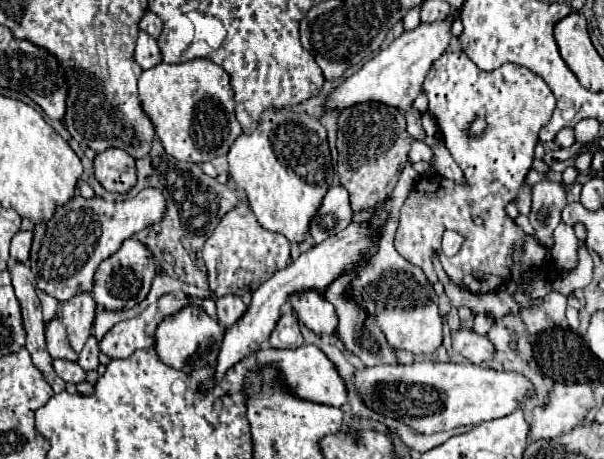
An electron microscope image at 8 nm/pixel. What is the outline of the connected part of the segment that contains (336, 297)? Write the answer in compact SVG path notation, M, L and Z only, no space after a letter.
M355 270L343 274L341 278L337 278L337 280L325 290L327 300L331 300L331 304L333 304L335 310L337 310L337 316L339 316L339 334L341 334L341 340L343 340L345 348L351 350L355 356L359 356L365 366L397 364L395 354L393 354L393 348L387 344L383 332L379 332L379 328L375 328L375 320L371 320L359 306L355 306L355 304L347 298L347 294L345 294L345 292L347 292L347 284L353 280L353 276L355 276Z

